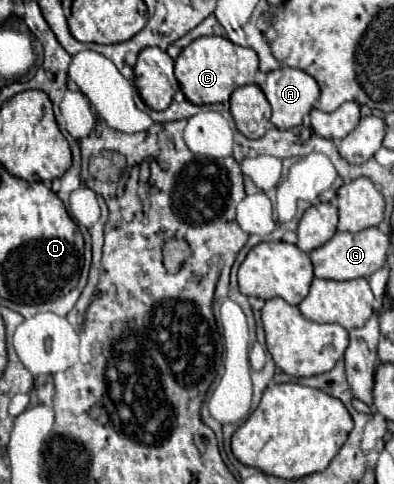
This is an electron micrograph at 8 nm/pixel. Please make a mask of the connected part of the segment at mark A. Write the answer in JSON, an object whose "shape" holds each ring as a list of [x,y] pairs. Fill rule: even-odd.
{"shape":[[[286,65],[270,71],[260,89],[272,107],[270,121],[278,129],[300,125],[320,97],[320,87],[308,73]]]}

